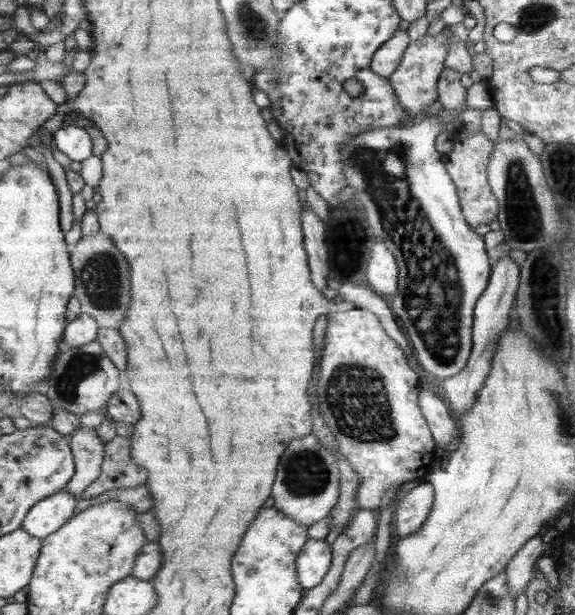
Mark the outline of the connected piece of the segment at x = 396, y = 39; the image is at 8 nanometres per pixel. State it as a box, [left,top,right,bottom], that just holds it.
[370,30,410,79]

